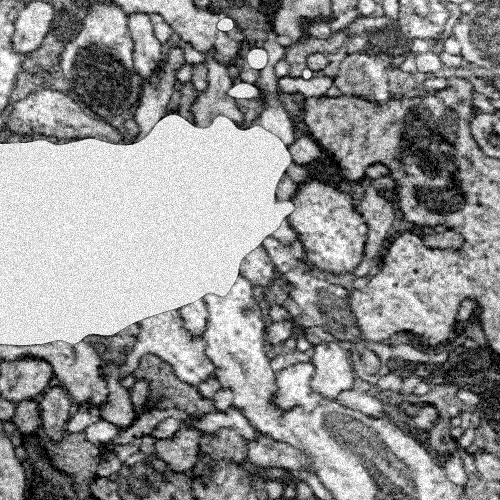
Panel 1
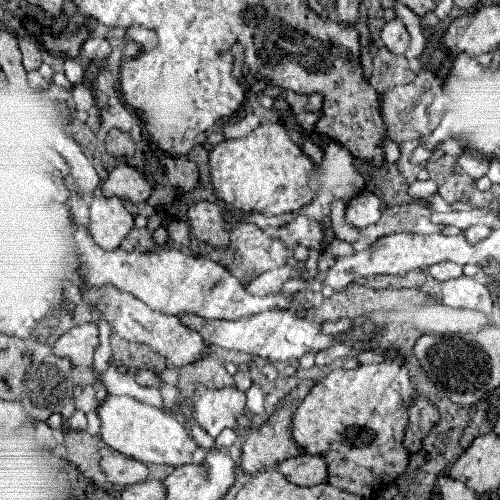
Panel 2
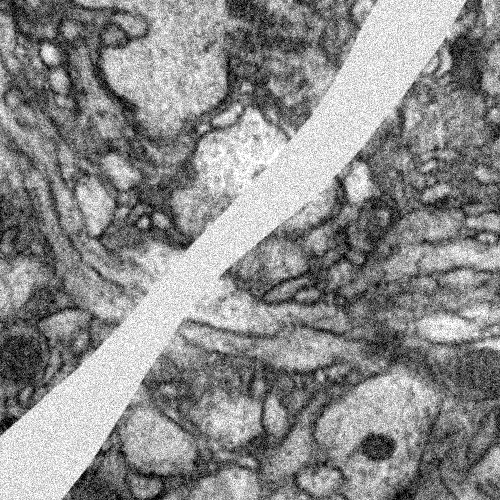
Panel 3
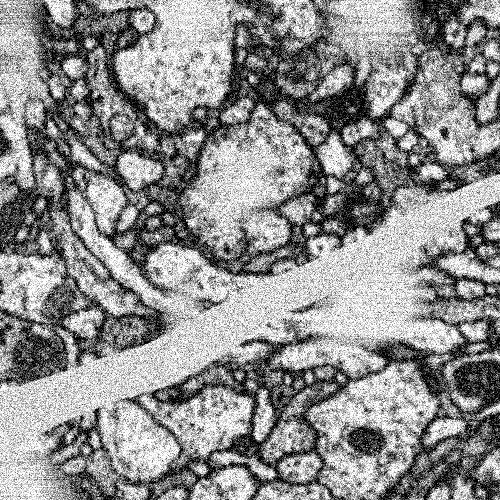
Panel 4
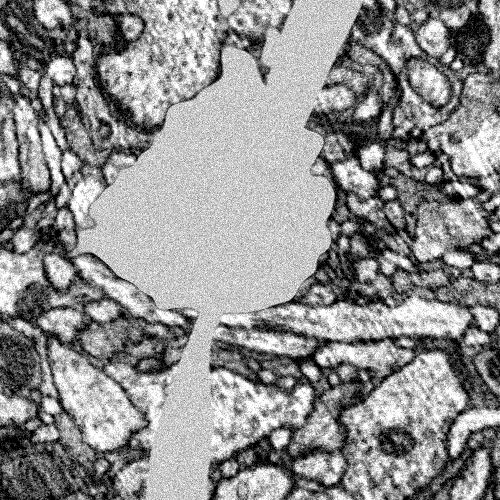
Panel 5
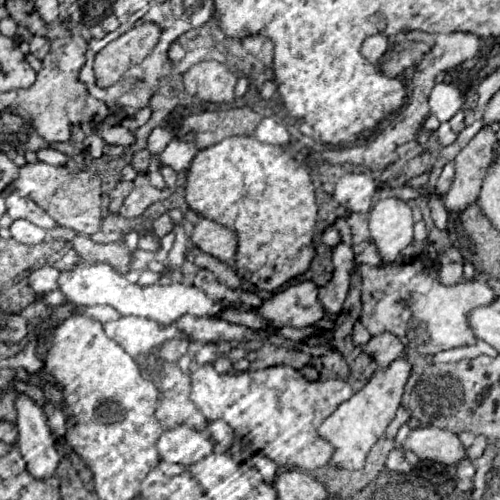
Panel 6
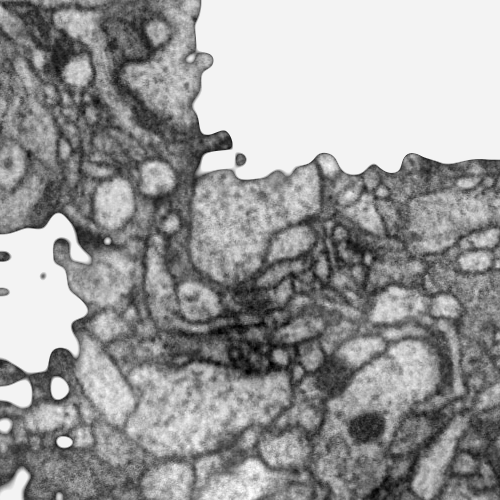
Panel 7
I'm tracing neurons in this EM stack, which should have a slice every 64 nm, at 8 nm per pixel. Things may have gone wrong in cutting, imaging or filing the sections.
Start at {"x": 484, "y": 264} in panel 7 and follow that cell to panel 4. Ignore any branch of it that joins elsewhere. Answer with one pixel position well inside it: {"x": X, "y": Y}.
{"x": 465, "y": 290}

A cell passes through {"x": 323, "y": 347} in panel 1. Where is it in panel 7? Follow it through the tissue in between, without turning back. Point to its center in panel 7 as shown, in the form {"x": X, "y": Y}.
{"x": 158, "y": 179}

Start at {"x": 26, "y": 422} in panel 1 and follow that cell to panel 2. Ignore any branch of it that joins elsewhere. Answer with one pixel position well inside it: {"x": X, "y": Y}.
{"x": 148, "y": 494}

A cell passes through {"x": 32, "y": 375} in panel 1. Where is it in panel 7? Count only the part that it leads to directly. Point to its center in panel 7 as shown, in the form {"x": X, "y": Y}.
{"x": 252, "y": 481}

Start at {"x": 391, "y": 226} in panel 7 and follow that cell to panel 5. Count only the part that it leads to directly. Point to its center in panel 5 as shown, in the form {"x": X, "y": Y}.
{"x": 395, "y": 213}

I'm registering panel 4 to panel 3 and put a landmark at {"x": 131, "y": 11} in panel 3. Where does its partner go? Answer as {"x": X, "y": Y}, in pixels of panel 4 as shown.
{"x": 140, "y": 9}

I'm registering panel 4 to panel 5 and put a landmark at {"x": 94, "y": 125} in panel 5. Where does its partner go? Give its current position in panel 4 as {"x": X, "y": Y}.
{"x": 109, "y": 120}

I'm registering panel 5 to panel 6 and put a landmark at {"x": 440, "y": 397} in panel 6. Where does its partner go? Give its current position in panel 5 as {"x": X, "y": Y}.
{"x": 7, "y": 358}

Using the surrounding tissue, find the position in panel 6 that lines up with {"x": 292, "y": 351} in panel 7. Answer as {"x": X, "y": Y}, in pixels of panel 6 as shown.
{"x": 193, "y": 344}

